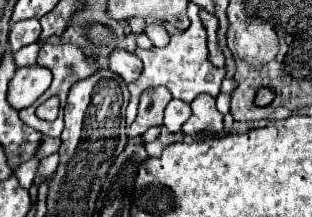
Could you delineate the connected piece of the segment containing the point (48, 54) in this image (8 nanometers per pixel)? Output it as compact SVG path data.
M45 43L39 49L37 65L47 67L53 75L51 87L41 95L37 105L45 103L49 97L59 95L61 97L61 109L65 107L67 93L71 89L71 83L79 79L91 77L91 73L105 67L99 61L89 61L79 45L75 43Z

